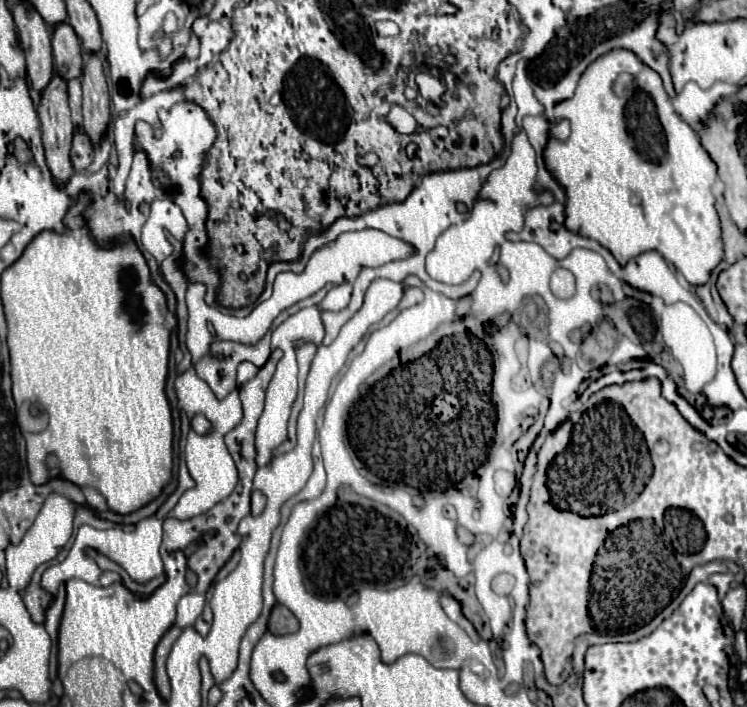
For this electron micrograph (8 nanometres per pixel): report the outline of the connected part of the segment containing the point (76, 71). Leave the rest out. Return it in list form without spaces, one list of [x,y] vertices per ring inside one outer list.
[[[61,21],[51,31],[51,45],[53,45],[53,65],[65,81],[73,77],[81,77],[83,73],[83,55],[81,45],[75,29]]]

